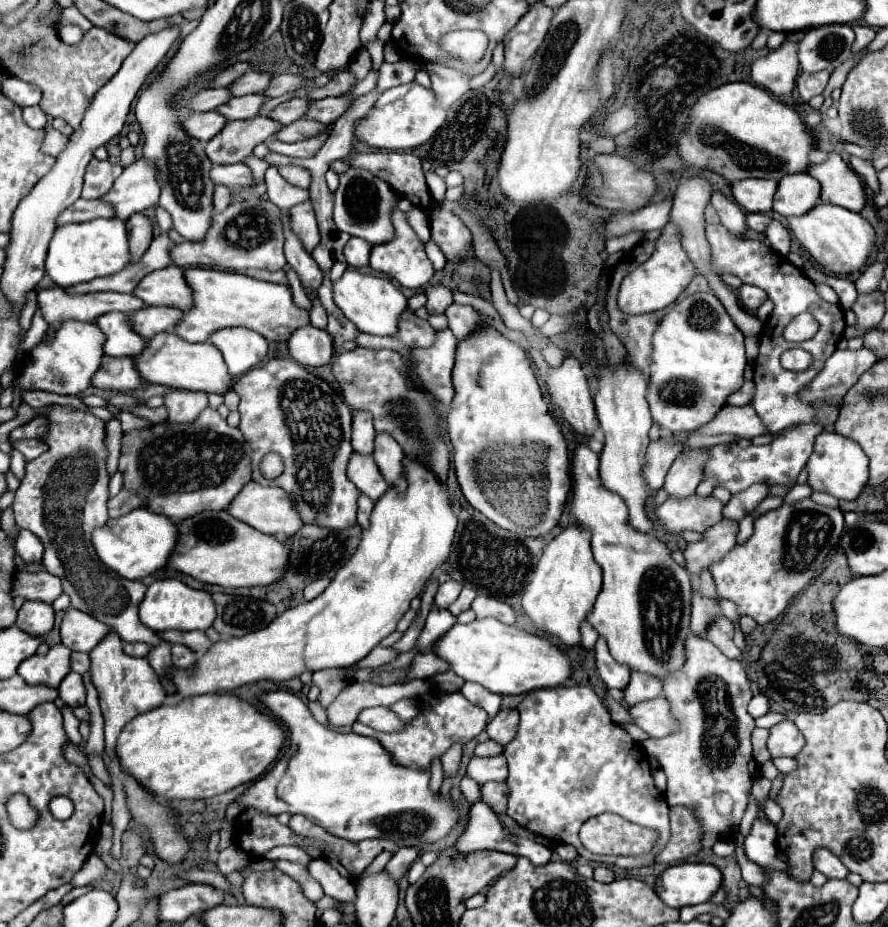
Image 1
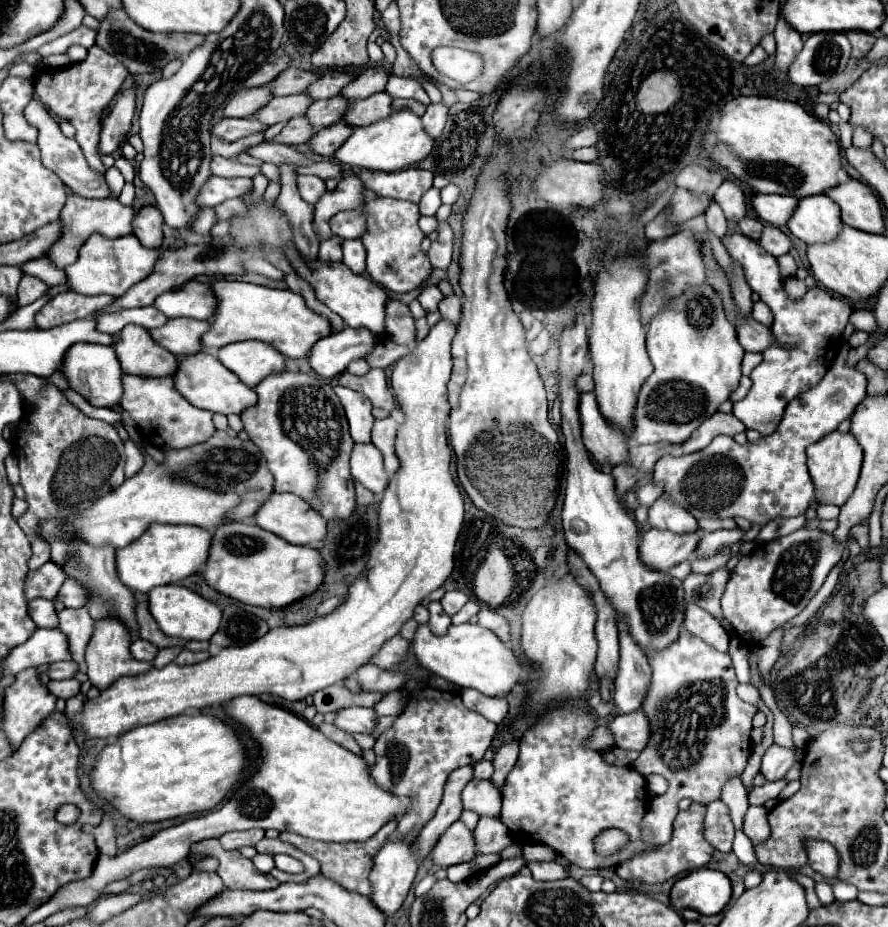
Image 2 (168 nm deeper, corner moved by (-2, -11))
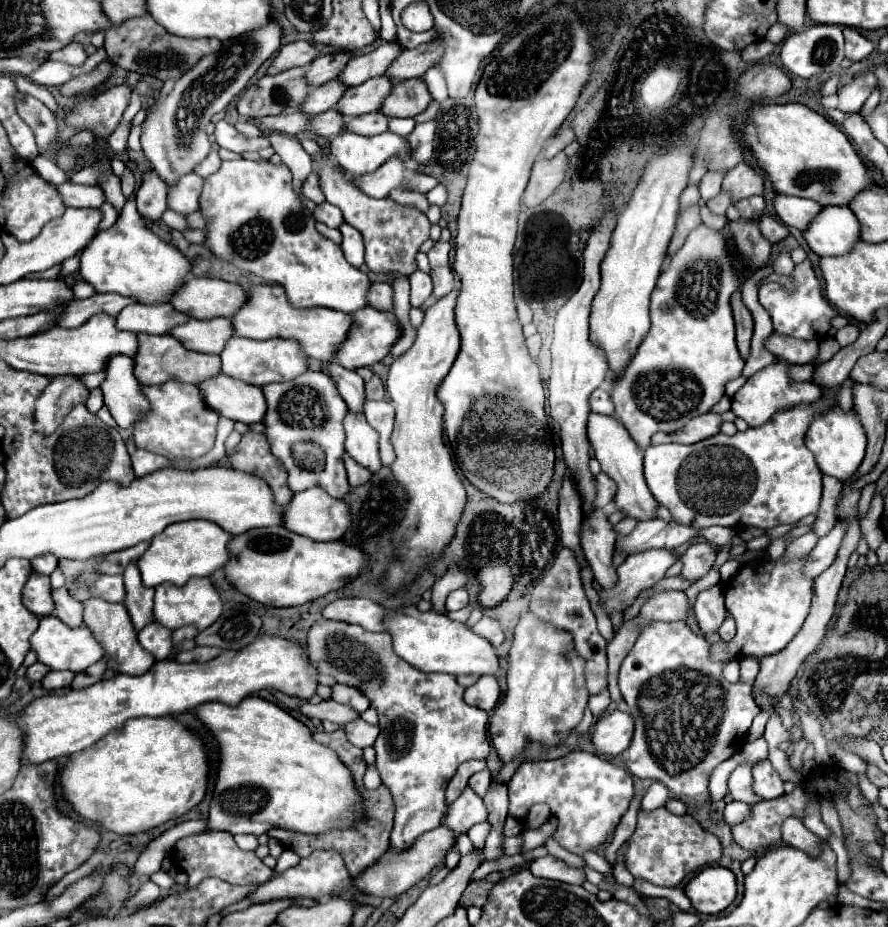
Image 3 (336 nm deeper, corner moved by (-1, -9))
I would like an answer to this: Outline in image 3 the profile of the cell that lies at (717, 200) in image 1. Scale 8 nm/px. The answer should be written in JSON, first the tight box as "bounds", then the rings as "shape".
{"bounds":[722,163,764,203],"shape":[[[738,163],[734,169],[730,169],[724,175],[722,181],[722,191],[728,191],[732,197],[732,203],[752,197],[752,195],[762,195],[764,189],[764,177],[760,171],[750,167],[748,163]]]}

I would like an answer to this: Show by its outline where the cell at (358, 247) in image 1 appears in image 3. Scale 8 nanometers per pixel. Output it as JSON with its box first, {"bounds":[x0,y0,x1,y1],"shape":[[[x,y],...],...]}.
{"bounds":[340,223,364,267],"shape":[[[344,223],[340,227],[340,233],[342,233],[342,251],[344,251],[346,261],[354,267],[362,267],[362,263],[364,263],[362,235],[354,227],[350,227],[348,223]]]}

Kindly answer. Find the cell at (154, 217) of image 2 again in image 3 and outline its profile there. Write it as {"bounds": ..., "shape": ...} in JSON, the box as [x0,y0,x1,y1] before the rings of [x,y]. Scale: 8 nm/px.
{"bounds":[136,171,168,225],"shape":[[[154,171],[144,173],[142,185],[136,191],[136,205],[146,225],[160,221],[162,213],[168,209],[168,187]]]}

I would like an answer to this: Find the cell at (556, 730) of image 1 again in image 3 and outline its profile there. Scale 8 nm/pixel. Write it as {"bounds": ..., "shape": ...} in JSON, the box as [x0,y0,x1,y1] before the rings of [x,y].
{"bounds":[508,751,634,855],"shape":[[[572,751],[570,755],[552,761],[522,763],[508,781],[508,793],[508,817],[524,821],[532,805],[546,803],[558,823],[552,839],[556,839],[566,851],[584,855],[610,841],[620,817],[626,813],[632,801],[634,781],[626,769],[612,765],[598,753]]]}

